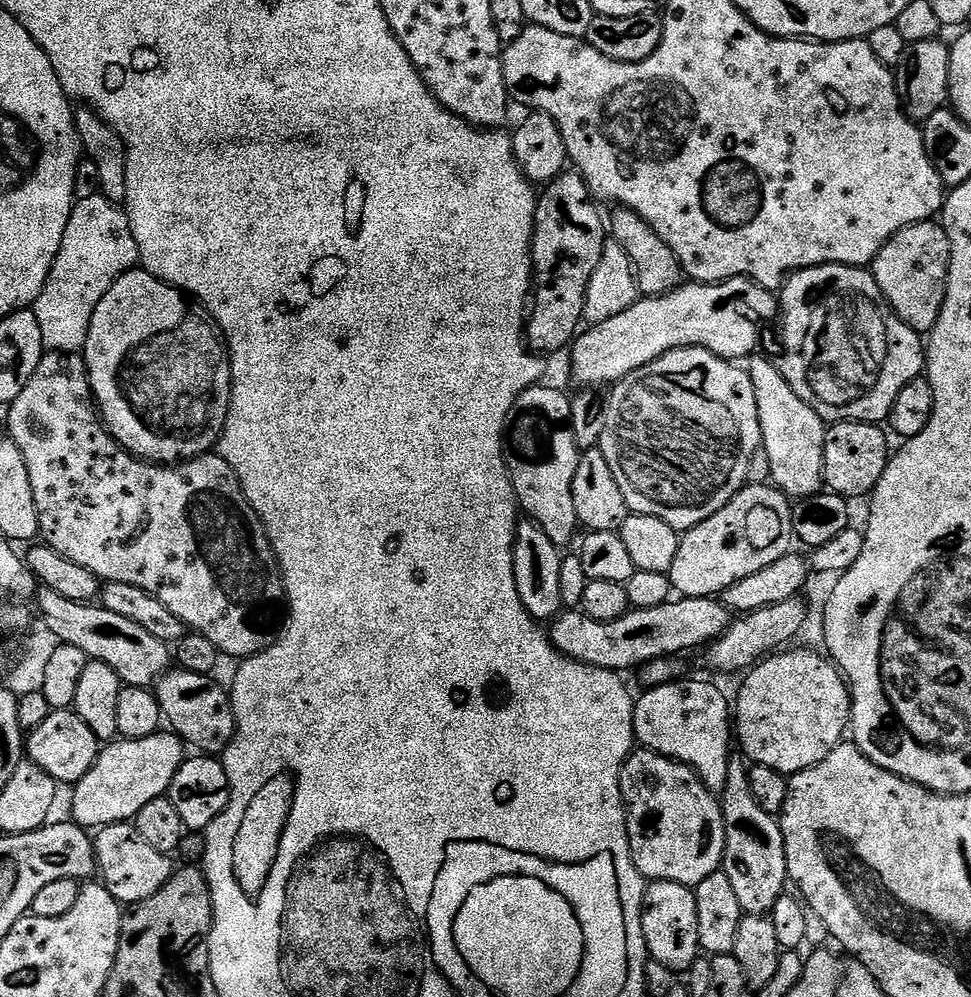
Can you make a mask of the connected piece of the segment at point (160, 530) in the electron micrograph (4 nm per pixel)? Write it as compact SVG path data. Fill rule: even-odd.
M48 352L38 362L38 370L34 370L34 378L26 382L26 390L14 398L14 402L7 405L8 432L7 435L22 450L22 458L26 460L26 474L30 478L30 490L33 491L34 506L38 510L40 523L39 539L47 547L62 554L64 560L74 562L86 570L90 570L102 582L126 582L126 586L138 586L138 590L146 590L174 618L184 624L185 629L191 630L197 636L210 638L214 642L217 653L228 656L247 658L265 652L271 644L275 644L282 636L282 621L286 616L286 597L284 595L284 580L280 577L280 570L276 562L276 555L272 553L272 544L268 535L260 525L260 519L254 514L250 502L240 488L234 470L218 454L195 456L192 460L185 460L171 466L161 466L147 460L132 456L104 427L98 409L93 400L92 387L88 381L88 367L84 365L83 355L75 352Z

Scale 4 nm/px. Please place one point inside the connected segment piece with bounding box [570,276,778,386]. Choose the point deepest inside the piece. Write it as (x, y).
(724, 318)

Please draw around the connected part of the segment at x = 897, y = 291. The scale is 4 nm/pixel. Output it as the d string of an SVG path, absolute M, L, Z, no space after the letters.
M925 222L904 228L882 246L870 265L872 277L878 282L884 301L892 307L893 314L910 326L910 330L927 334L938 322L944 291L948 285L950 238L943 223Z

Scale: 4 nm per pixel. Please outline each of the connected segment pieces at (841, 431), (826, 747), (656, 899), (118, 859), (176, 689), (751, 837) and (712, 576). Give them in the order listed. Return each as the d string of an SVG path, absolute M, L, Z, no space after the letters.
M853 420L836 422L824 434L824 483L829 493L853 498L867 497L876 487L890 459L883 427Z
M792 650L761 660L745 675L749 676L736 700L734 696L734 736L739 751L741 748L752 764L770 766L786 777L822 762L838 747L849 731L852 715L850 689L835 663L816 652L788 651Z
M665 880L649 883L644 889L642 934L646 938L651 959L666 966L673 974L687 973L702 952L698 942L698 902L695 891L684 884Z
M135 823L107 824L95 833L94 843L99 879L122 906L131 906L150 898L150 894L158 894L158 890L162 890L162 886L166 886L172 877L173 857L154 850L154 846L138 834Z
M169 670L154 685L160 715L166 721L167 727L189 749L200 754L223 754L236 733L232 697L225 689L223 692L214 681L212 676Z
M732 758L728 761L726 786L720 800L720 808L724 811L722 870L734 886L734 894L738 894L741 913L767 917L772 911L774 902L778 902L778 898L785 895L784 884L789 883L786 846L779 819L766 814L766 810L762 810L762 806L754 802L748 777L749 765L743 759L740 759L741 761L736 759Z
M745 486L722 510L681 535L674 566L666 575L681 597L716 598L734 582L742 582L742 578L750 578L770 562L789 555L791 544L794 537L789 497L775 486Z

